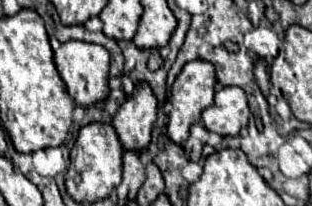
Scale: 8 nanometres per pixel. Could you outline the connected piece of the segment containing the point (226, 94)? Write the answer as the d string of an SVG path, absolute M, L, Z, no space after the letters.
M219 87L215 93L215 103L207 107L201 115L207 131L217 135L239 135L241 127L249 123L249 105L245 91L239 87Z

